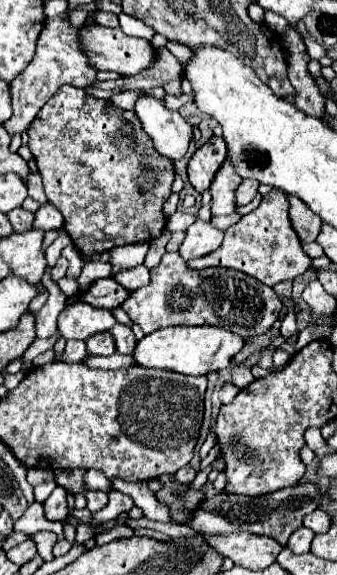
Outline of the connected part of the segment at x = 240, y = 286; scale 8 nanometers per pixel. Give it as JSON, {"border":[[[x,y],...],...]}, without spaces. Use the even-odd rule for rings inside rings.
{"border":[[[165,253],[161,263],[155,269],[151,269],[151,283],[133,291],[121,307],[131,317],[131,321],[143,329],[145,335],[171,325],[219,325],[245,339],[253,339],[273,327],[273,323],[279,319],[283,303],[279,301],[279,297],[273,293],[271,287],[263,285],[261,281],[241,271],[233,271],[225,267],[209,267],[197,271],[197,269],[189,269],[187,263],[179,257],[179,253]]]}

